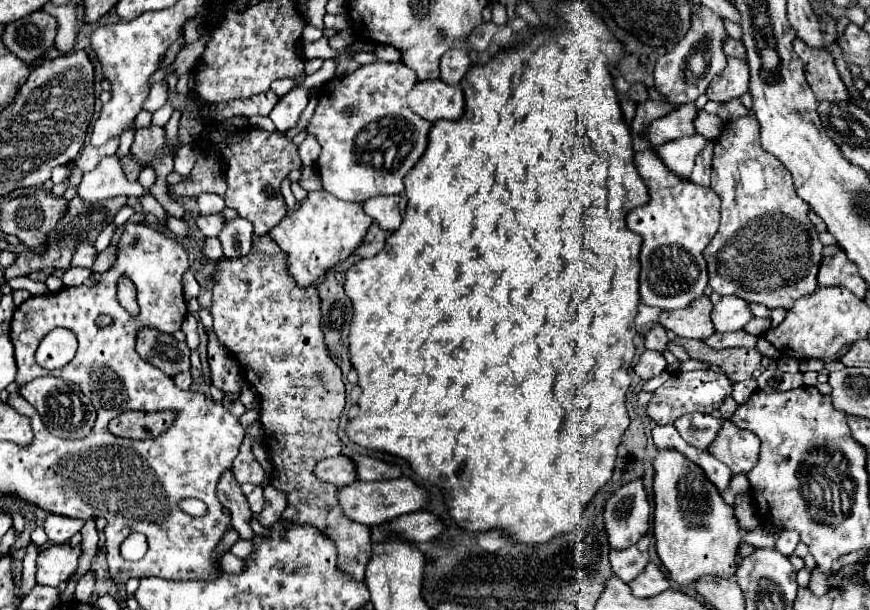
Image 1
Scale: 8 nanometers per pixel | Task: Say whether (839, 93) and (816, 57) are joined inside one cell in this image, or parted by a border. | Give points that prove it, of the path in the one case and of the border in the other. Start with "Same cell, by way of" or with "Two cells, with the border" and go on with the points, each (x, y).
Same cell, by way of (835, 83)

